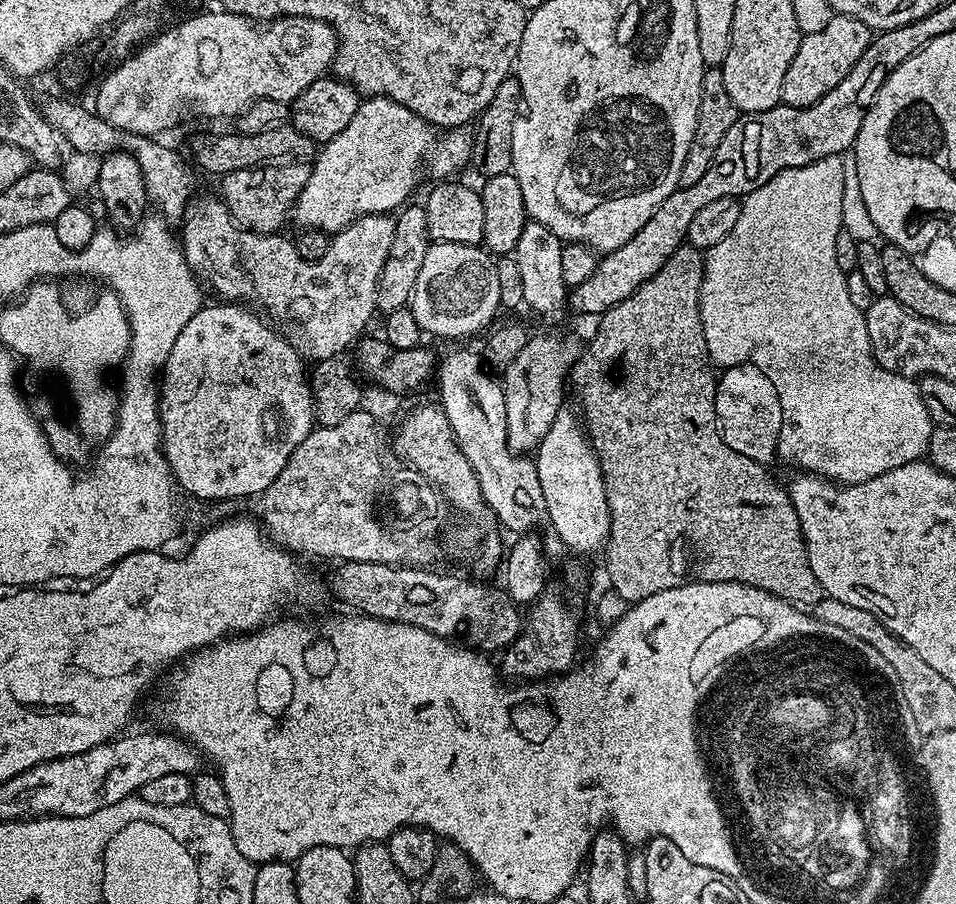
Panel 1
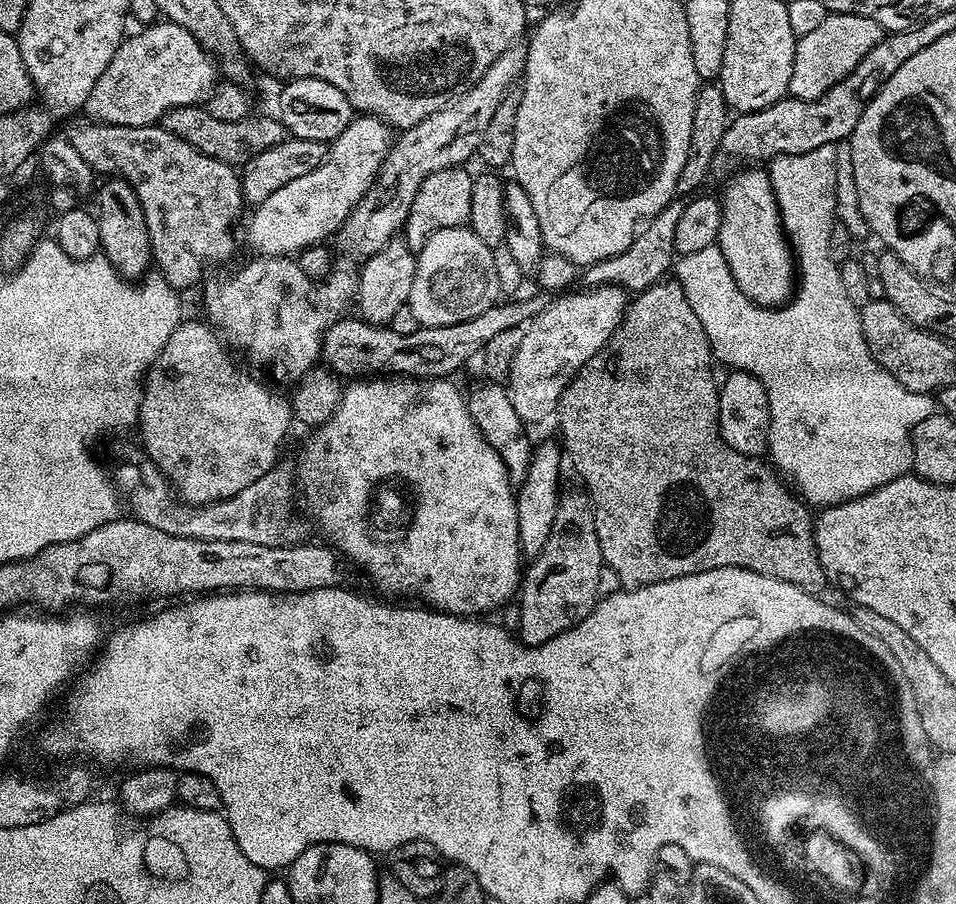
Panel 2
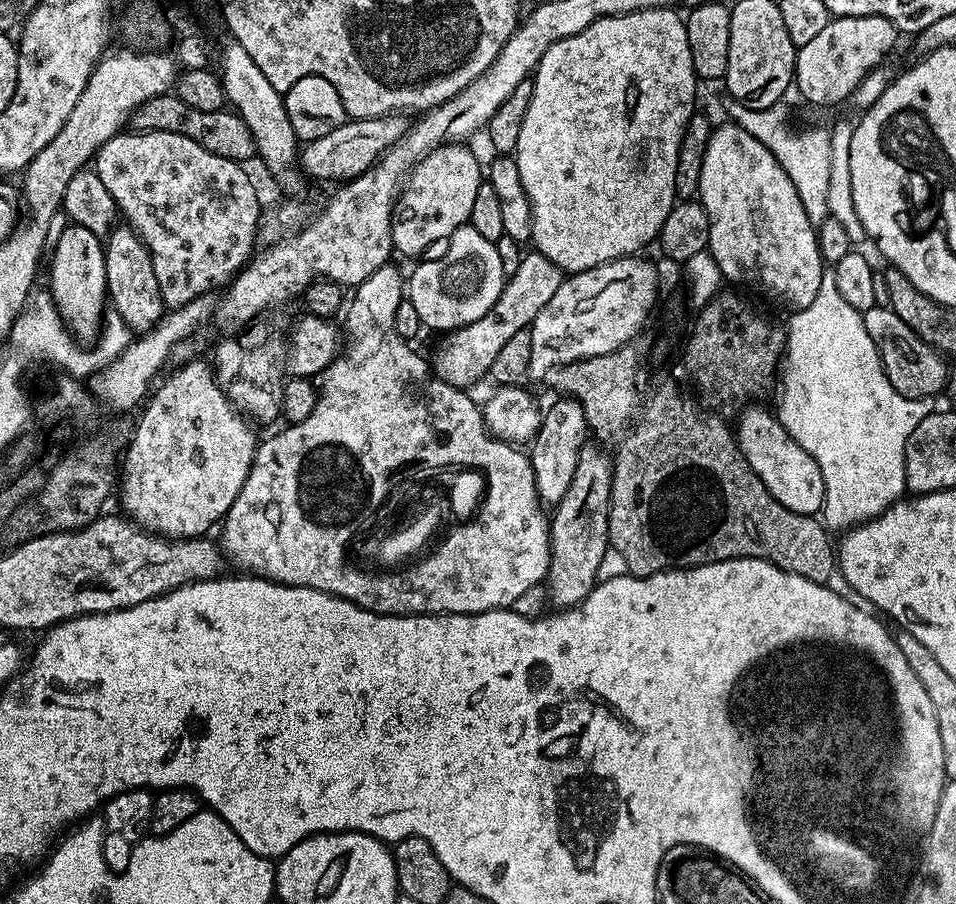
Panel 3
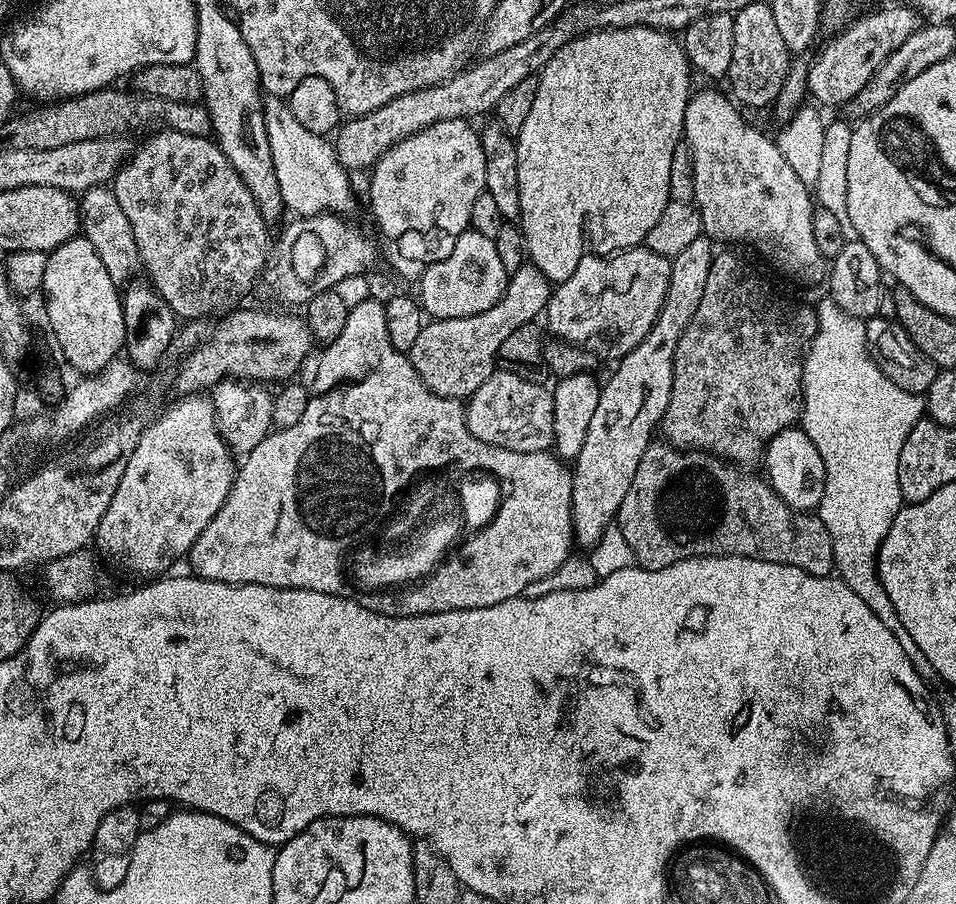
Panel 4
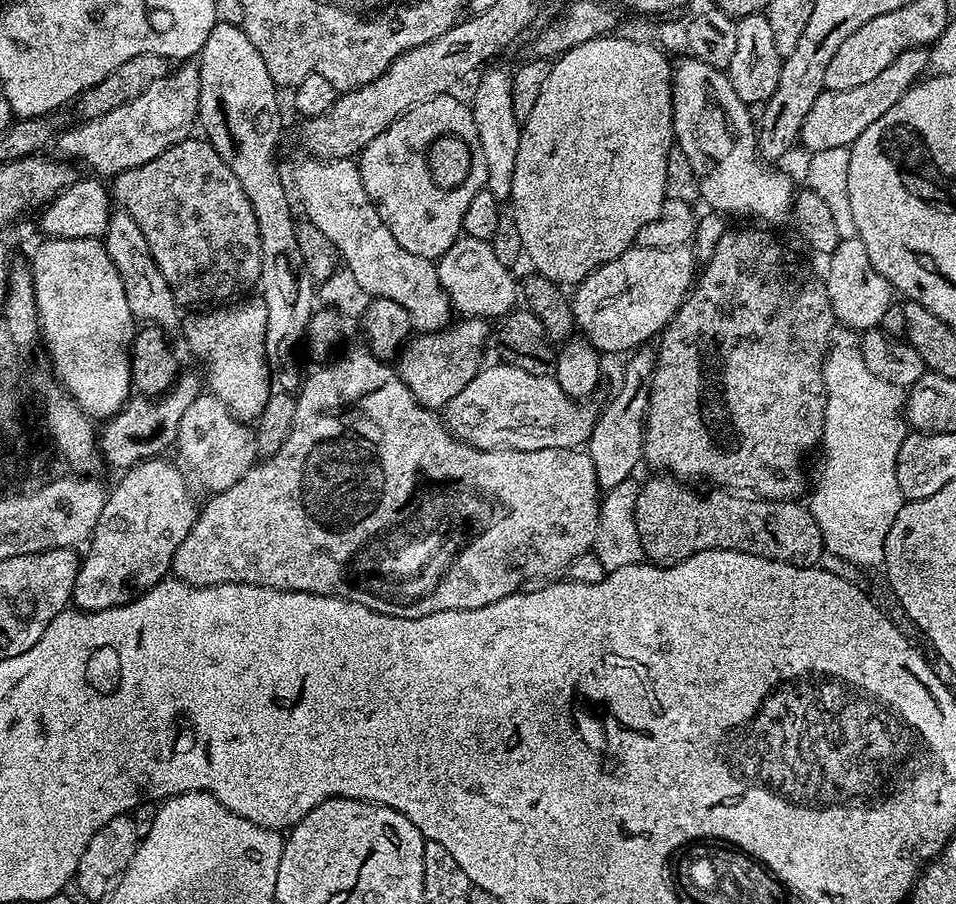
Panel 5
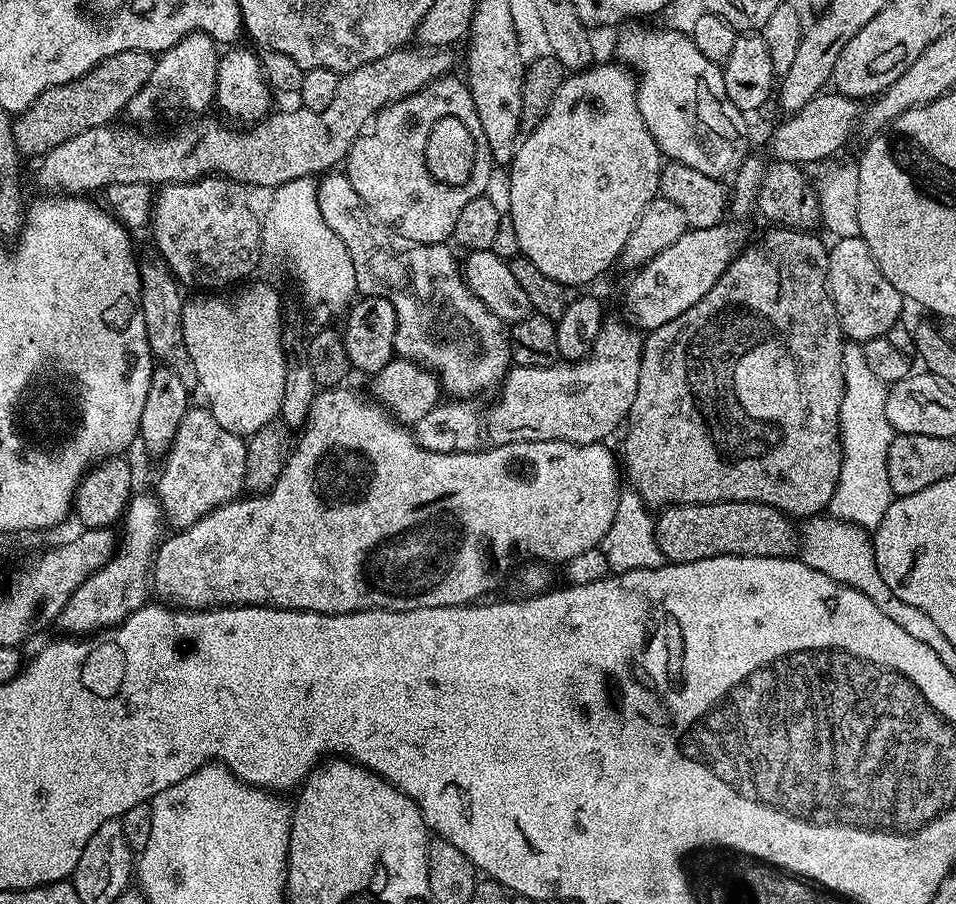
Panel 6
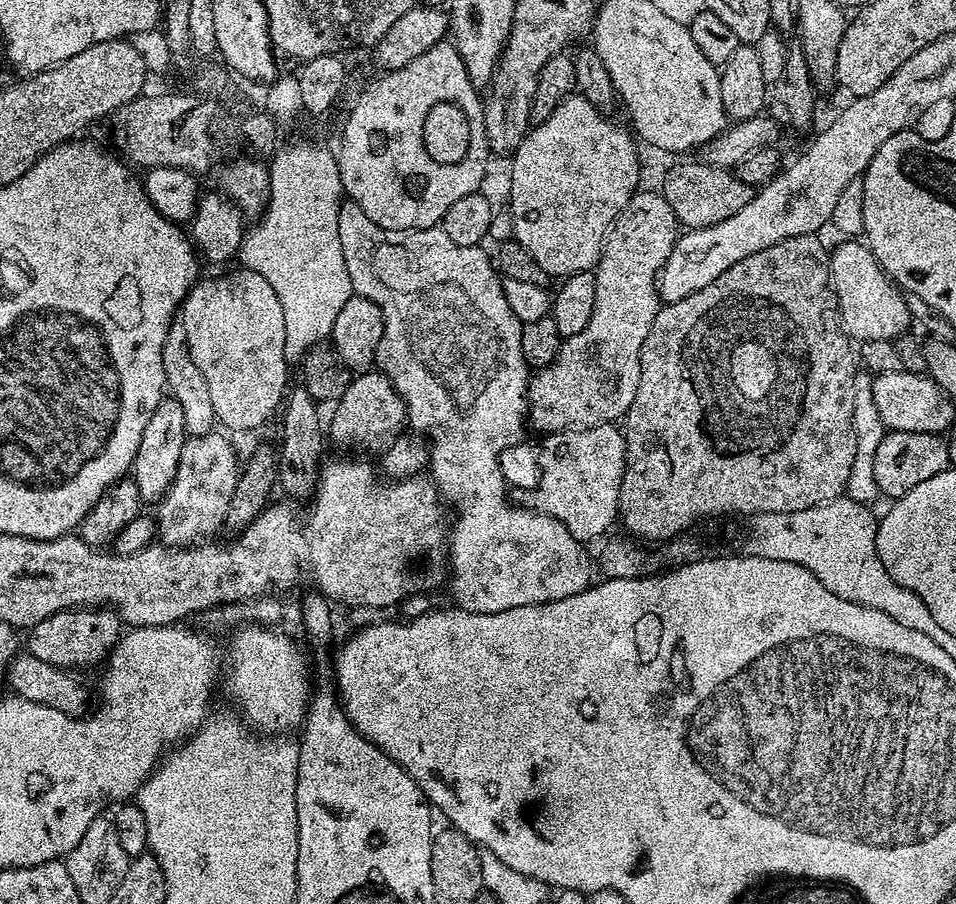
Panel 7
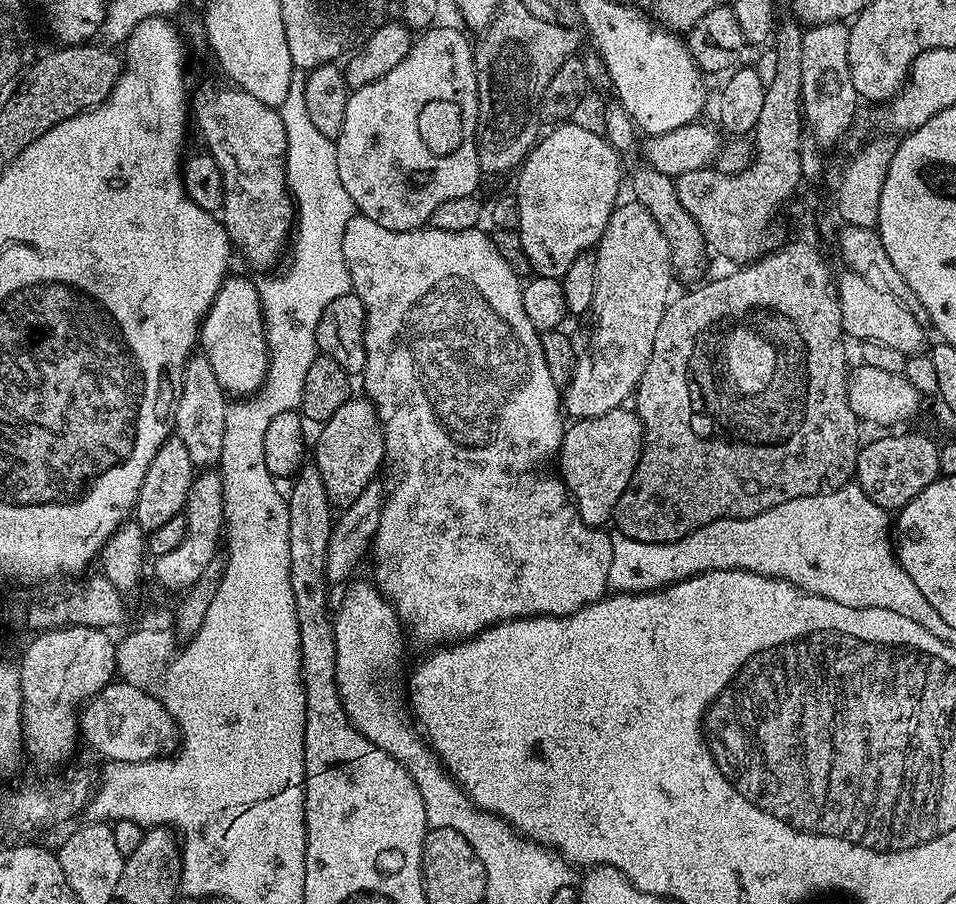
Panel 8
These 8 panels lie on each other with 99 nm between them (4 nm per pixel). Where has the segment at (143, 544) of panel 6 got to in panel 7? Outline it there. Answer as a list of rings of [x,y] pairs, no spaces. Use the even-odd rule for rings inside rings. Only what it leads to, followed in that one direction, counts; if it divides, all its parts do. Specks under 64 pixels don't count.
[[[89,606],[59,612],[30,629],[32,636],[26,644],[34,658],[52,664],[56,668],[77,670],[103,665],[115,645],[120,643],[122,621],[113,609],[107,606]]]

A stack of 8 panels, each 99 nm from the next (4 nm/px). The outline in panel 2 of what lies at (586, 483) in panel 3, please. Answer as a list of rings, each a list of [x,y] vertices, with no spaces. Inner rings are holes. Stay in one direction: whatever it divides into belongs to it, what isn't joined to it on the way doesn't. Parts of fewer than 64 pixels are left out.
[[[565,495],[558,506],[550,538],[540,556],[527,565],[526,575],[518,589],[520,600],[520,632],[525,645],[544,644],[562,634],[582,618],[589,616],[598,603],[598,576],[605,566],[598,546],[596,514],[587,495]]]

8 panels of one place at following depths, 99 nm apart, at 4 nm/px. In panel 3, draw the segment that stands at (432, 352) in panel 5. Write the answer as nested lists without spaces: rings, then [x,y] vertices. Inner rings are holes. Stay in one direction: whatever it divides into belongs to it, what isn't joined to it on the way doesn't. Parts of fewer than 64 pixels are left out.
[[[535,250],[525,251],[518,270],[505,279],[502,294],[492,309],[478,318],[478,322],[456,328],[441,339],[444,341],[437,346],[436,357],[430,360],[433,373],[450,386],[471,389],[471,384],[478,383],[483,376],[487,377],[491,373],[494,358],[498,358],[507,340],[525,331],[532,325],[534,318],[538,318],[542,306],[546,306],[546,302],[550,302],[550,297],[558,291],[558,286],[562,286],[565,275],[558,266],[554,266],[554,262],[550,262],[550,258],[546,258],[546,254]]]

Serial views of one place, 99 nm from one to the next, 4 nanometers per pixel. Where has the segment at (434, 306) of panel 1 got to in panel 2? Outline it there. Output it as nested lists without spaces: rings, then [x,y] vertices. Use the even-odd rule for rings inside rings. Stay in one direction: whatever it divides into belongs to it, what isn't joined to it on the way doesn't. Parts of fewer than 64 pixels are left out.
[[[467,226],[443,228],[430,234],[427,242],[416,252],[414,286],[406,305],[419,327],[450,326],[454,322],[478,318],[482,310],[501,299],[492,251]]]

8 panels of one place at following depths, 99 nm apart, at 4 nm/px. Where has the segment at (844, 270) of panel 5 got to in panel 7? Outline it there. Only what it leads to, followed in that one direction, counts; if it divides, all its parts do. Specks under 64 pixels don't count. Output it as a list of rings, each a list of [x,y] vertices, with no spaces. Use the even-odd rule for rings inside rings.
[[[848,238],[830,252],[828,265],[832,275],[832,289],[840,307],[840,325],[853,341],[890,340],[905,335],[913,318],[904,301],[905,293],[887,276],[867,243]]]

